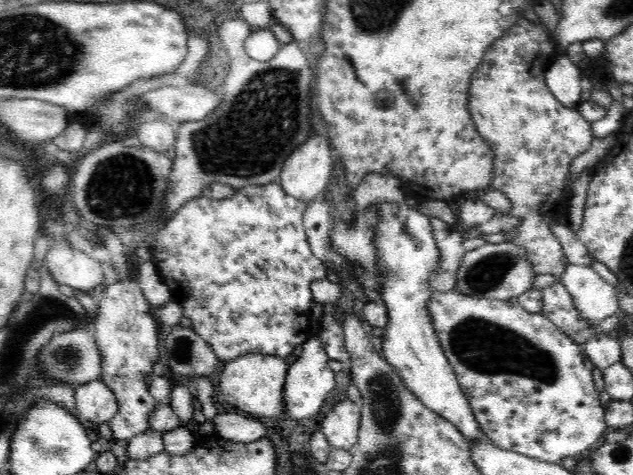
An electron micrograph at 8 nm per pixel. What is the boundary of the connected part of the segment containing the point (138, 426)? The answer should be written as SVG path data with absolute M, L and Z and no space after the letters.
M122 280L106 283L104 298L98 306L92 328L102 358L99 379L113 391L118 402L118 411L109 422L114 433L113 440L129 441L149 431L150 415L156 407L146 377L153 373L153 364L159 358L158 323L139 282Z

